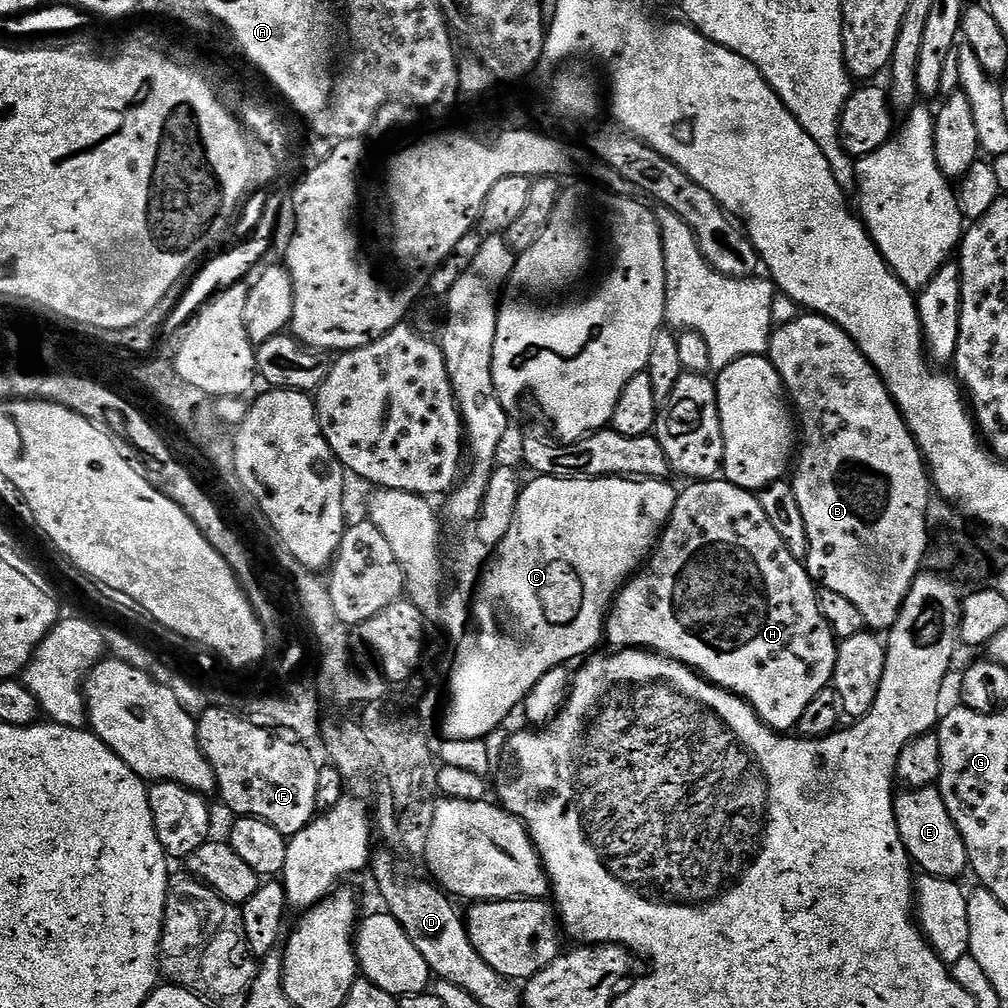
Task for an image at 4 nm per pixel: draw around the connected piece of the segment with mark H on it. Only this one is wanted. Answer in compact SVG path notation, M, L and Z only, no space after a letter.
M698 480L687 485L689 488L679 493L676 505L670 514L668 524L656 541L655 549L646 563L629 579L628 583L616 593L610 611L606 616L606 640L612 643L613 649L642 648L649 652L658 652L668 656L680 664L685 664L711 684L740 696L758 714L762 723L774 732L788 734L795 729L797 722L810 706L811 700L818 695L818 690L829 687L832 683L832 671L836 661L838 637L832 633L832 627L820 609L820 597L817 585L808 576L807 567L790 550L786 550L786 542L776 533L774 526L766 519L759 499L749 489L734 486L729 480Z

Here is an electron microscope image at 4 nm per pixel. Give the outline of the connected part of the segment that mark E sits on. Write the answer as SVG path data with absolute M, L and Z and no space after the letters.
M939 787L913 788L901 793L895 797L894 803L898 834L908 851L908 859L921 873L943 879L955 881L963 872L967 873L966 846L962 842L962 834L958 834L958 826L954 826L954 818L950 818L950 810L946 810L946 802L942 802Z

